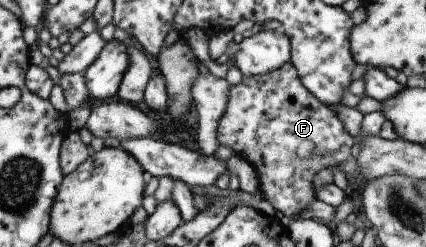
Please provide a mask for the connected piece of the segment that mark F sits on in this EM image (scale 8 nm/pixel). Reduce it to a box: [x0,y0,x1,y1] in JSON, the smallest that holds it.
[216,62,352,220]

